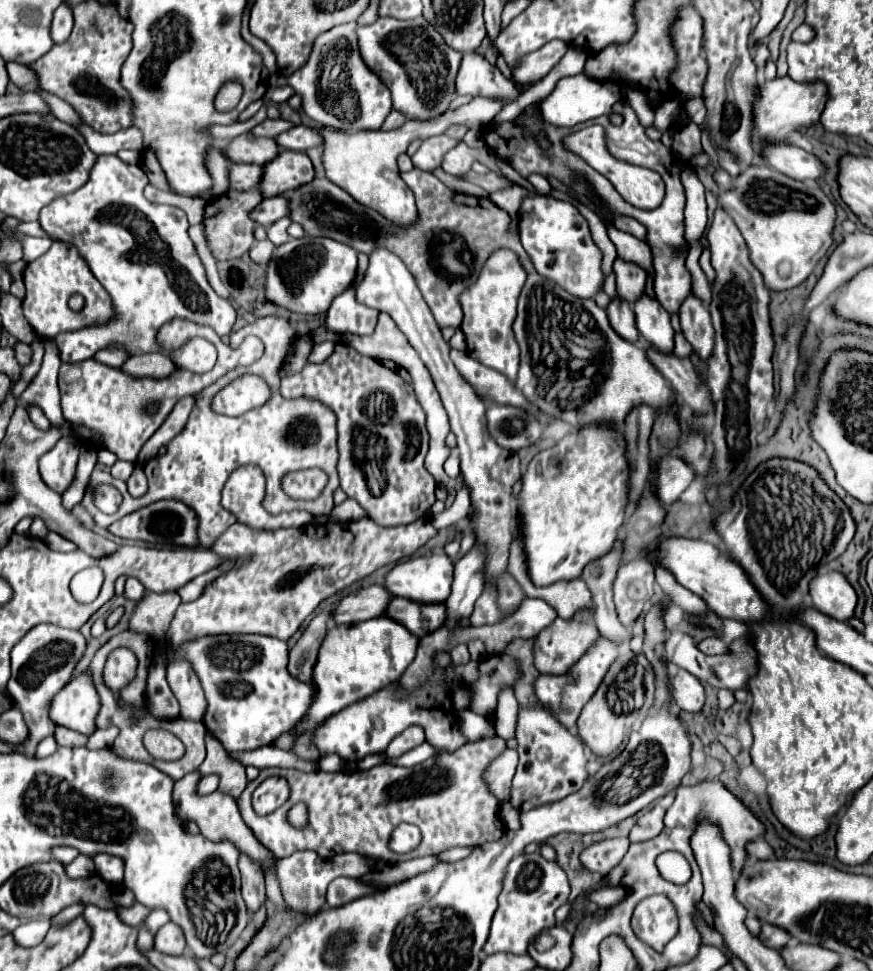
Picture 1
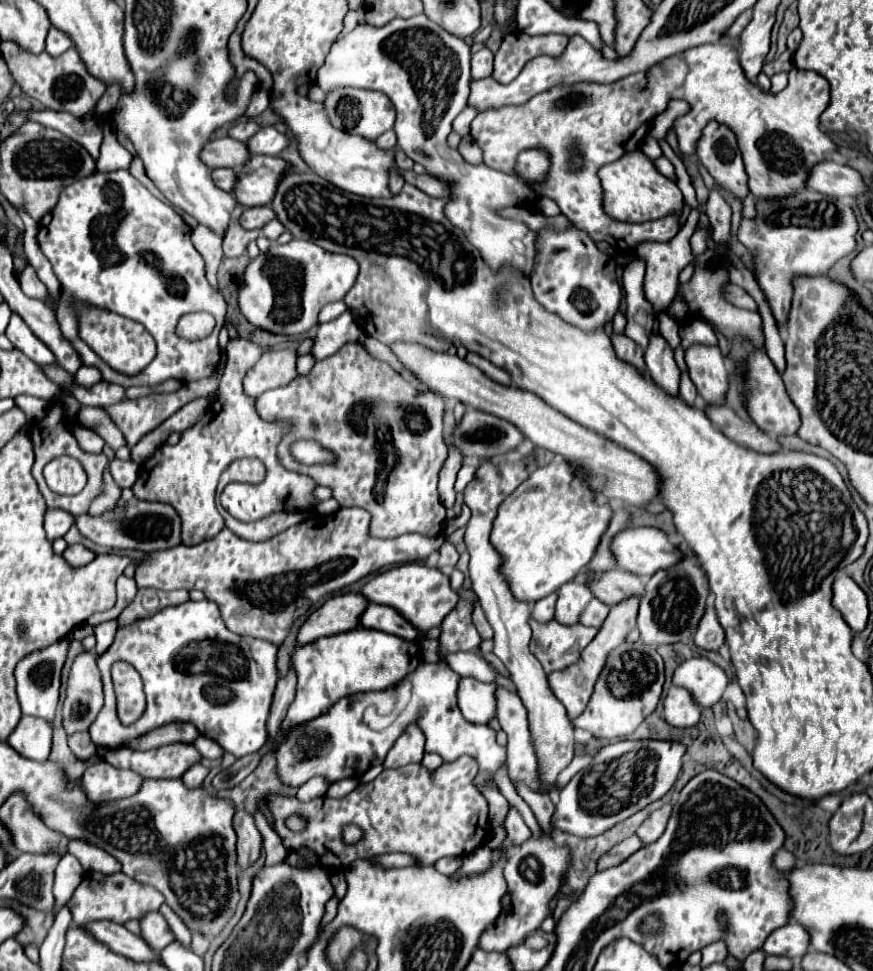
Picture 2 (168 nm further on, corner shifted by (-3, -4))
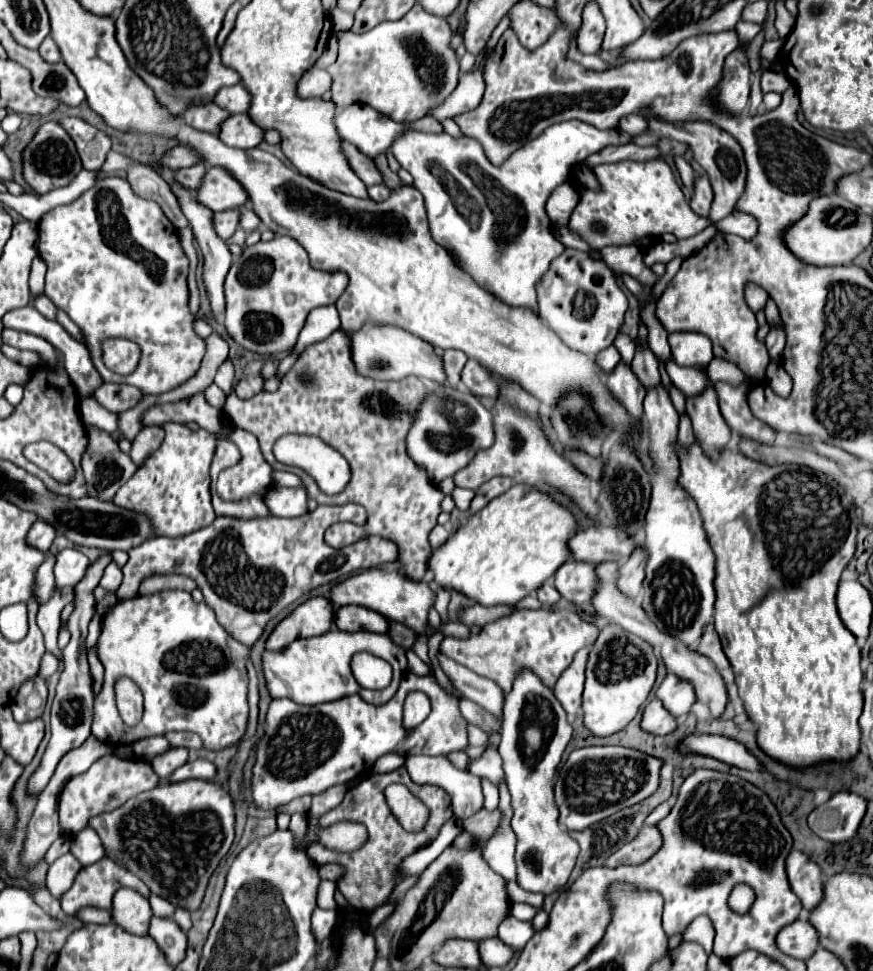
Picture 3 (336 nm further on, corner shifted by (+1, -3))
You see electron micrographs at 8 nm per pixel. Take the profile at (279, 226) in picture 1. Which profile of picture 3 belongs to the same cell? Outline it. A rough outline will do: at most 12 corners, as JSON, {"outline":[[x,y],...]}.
{"outline":[[247,205],[239,207],[241,227],[247,233],[259,229],[261,219]]}

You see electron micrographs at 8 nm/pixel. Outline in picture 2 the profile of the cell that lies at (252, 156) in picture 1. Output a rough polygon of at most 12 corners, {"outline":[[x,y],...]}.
{"outline":[[229,136],[201,150],[209,168],[239,170],[249,158],[243,142]]}

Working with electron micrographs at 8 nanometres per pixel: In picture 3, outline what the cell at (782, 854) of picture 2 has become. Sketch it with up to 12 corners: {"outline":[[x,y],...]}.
{"outline":[[793,849],[785,871],[803,909],[823,897],[821,869]]}

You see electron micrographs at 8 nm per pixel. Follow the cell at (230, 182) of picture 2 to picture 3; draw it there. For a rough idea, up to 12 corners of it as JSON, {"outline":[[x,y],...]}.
{"outline":[[203,163],[179,169],[175,179],[197,191],[203,185],[207,167]]}

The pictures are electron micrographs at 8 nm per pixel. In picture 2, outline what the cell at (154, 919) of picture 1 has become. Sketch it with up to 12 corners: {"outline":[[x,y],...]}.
{"outline":[[167,904],[159,908],[175,938],[191,942],[191,932]]}

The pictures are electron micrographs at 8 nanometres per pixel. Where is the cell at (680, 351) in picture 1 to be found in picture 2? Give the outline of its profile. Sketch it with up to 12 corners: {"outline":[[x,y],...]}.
{"outline":[[681,374],[679,396],[685,404],[695,406],[697,390],[691,378]]}

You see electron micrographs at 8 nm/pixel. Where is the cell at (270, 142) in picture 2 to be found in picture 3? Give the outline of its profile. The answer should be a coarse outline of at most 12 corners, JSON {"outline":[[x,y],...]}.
{"outline":[[247,113],[231,115],[219,139],[235,149],[255,149],[265,131]]}

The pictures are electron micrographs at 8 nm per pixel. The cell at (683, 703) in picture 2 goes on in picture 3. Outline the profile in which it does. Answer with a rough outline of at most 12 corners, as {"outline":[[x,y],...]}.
{"outline":[[653,699],[643,713],[641,727],[655,735],[677,729],[677,719]]}

